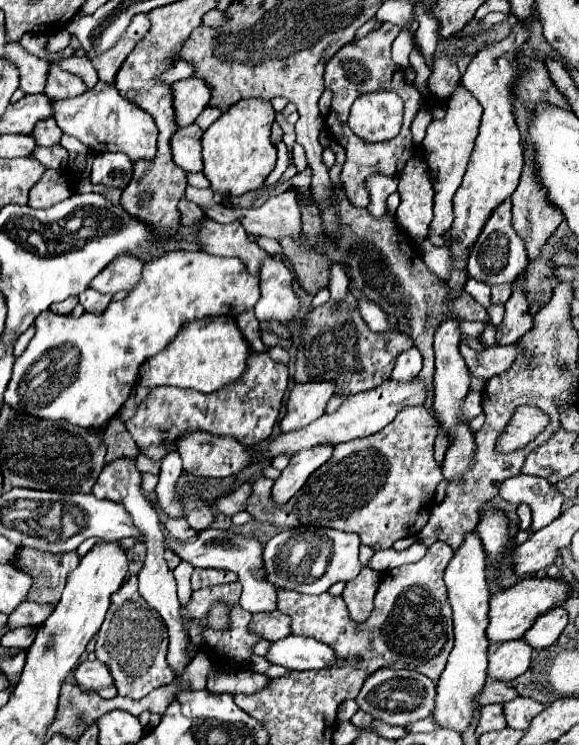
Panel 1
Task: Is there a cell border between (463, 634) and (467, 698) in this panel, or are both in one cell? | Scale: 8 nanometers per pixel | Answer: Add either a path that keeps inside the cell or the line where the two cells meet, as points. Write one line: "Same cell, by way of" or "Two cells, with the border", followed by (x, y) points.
Same cell, by way of (469, 666)

